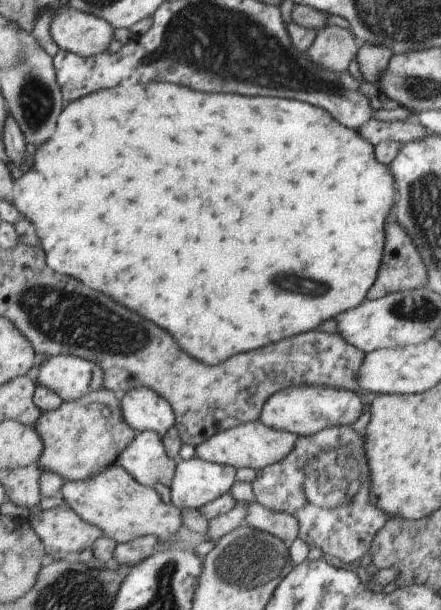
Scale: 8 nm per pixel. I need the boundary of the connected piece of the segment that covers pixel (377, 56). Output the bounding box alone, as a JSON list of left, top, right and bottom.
[355,44,391,88]

